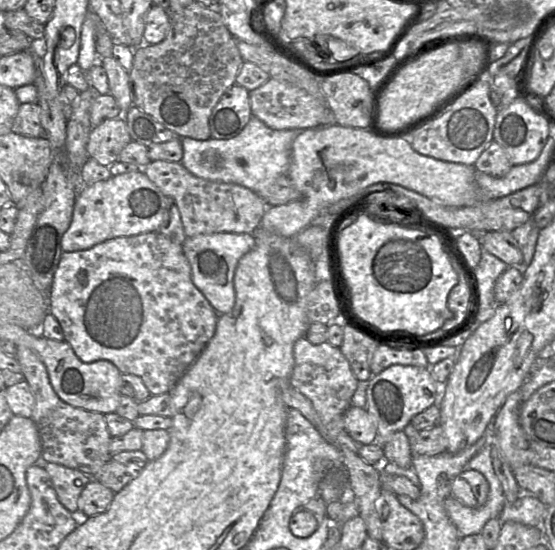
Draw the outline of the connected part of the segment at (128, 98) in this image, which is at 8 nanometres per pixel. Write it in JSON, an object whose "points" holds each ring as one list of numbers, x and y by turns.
{"points":[[111,57,99,58,104,68,109,84,109,94,112,95,125,113,133,106,133,91,129,72,124,70,118,61]]}

